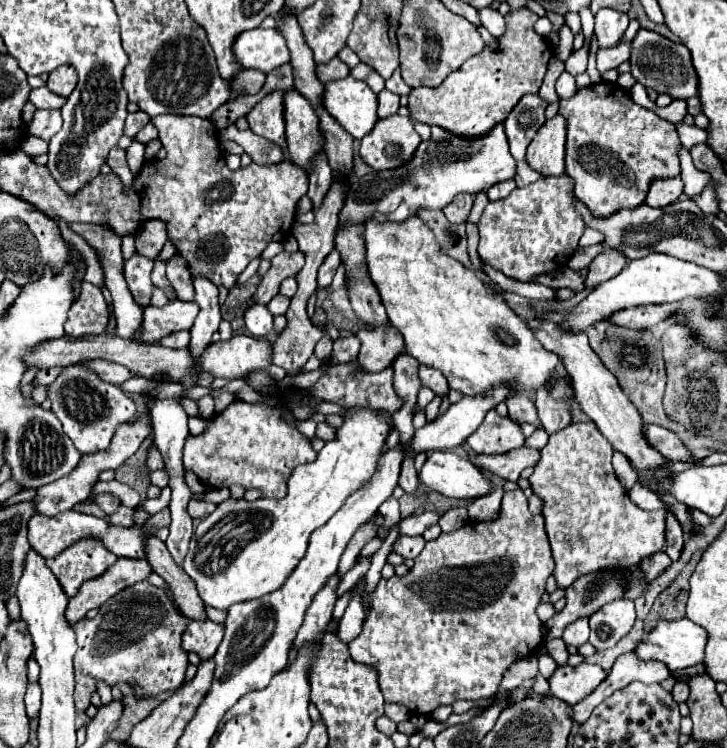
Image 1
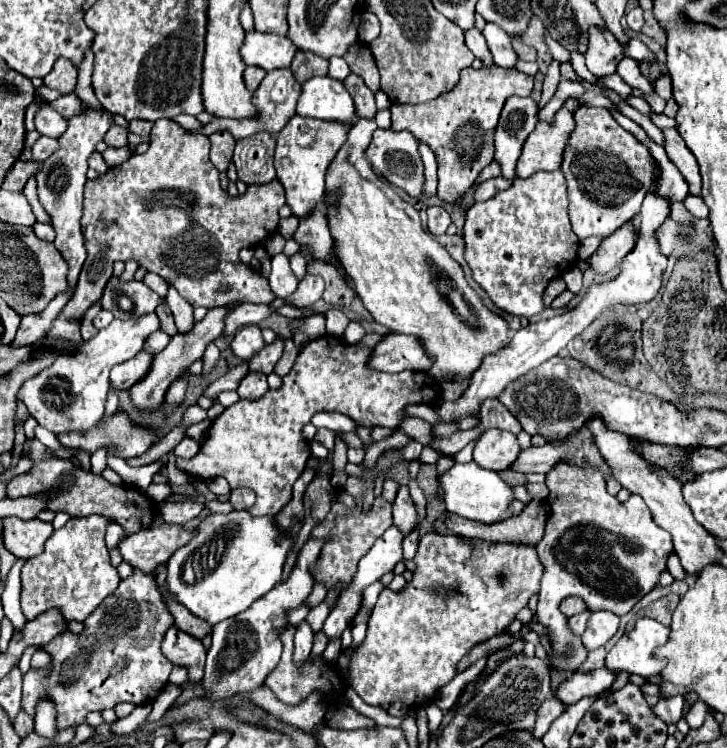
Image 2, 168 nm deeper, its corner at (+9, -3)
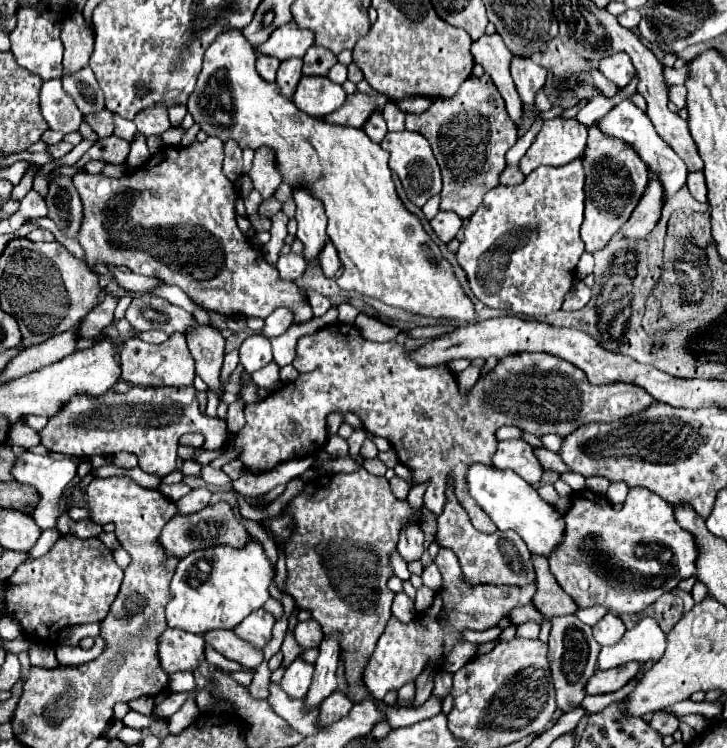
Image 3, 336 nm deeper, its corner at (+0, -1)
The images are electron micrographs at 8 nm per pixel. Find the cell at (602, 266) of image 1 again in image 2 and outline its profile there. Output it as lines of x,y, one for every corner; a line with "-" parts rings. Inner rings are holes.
627,222
625,226
621,226
621,230
617,230
617,234
611,234
601,242
601,246
589,258
589,264
597,274
607,274
623,262
625,254
629,254
633,246
635,246
635,226
633,222

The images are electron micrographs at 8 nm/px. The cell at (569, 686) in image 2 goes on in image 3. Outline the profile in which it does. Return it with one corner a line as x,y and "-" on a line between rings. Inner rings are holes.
624,664
622,668
612,668
612,670
598,670
592,678
590,684
586,684
586,694
608,694
620,690
624,684
628,684
632,678
636,678
640,672
640,664

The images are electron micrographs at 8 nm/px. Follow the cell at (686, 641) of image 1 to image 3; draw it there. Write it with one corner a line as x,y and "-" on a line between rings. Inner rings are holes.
640,618
620,642
602,646
598,654
598,670
610,670
626,662
658,662
666,648
666,636
654,618

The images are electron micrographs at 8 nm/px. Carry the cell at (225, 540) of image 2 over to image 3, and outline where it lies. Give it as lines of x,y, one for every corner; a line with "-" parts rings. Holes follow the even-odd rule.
256,540
248,542
246,548
240,548
240,550
230,546
216,546
202,552
192,552
178,562
178,568
174,572
174,578
170,584
172,600
166,604
166,624
168,628
178,628
198,636
204,636
210,630
234,630
246,616
250,616
250,612
262,608
262,604
270,598
268,586
270,586
272,574
274,570
270,568
270,560
266,558
264,548
-
202,560
210,562
208,576
202,576

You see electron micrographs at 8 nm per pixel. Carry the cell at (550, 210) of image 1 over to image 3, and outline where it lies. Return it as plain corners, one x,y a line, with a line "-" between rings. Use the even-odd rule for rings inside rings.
576,158
570,164
564,164
564,166
558,166
558,168
540,166
530,176
526,176
526,180
518,186
496,186
496,188
492,188
484,196
484,202
480,204
478,212
468,220
468,224
464,228
464,240
460,242
460,248
456,252
458,264
468,276
472,294
490,308
502,308
502,310
508,310
508,312
514,312
514,314
526,314
526,316
534,316
534,318
560,310
560,306
564,302
564,296
572,288
576,264
578,264
578,260
584,252
584,246
582,246
582,240
580,240
580,224
582,224
582,218
584,218
582,214
584,214
584,166
582,166
582,158

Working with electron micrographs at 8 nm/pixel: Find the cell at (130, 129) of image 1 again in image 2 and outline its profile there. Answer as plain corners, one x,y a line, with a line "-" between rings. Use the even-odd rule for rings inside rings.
113,124
113,126
109,128
109,132
105,134
105,142
107,142
109,146
115,146
115,148
127,146
127,134
129,134
127,128

